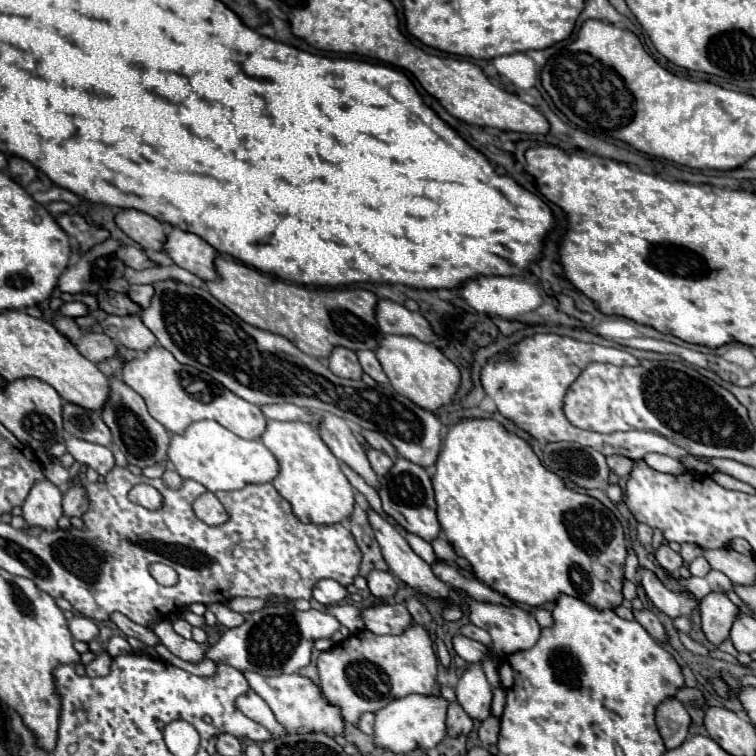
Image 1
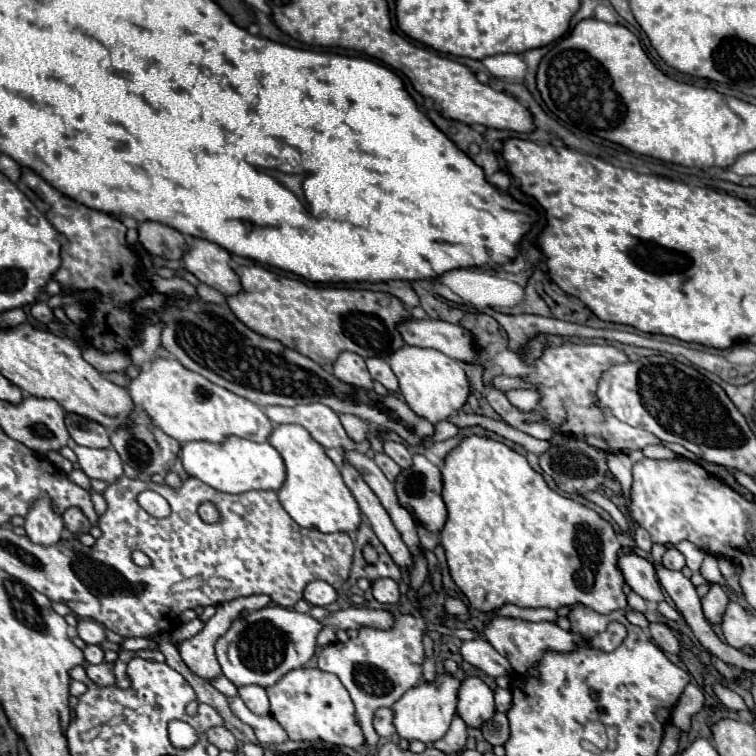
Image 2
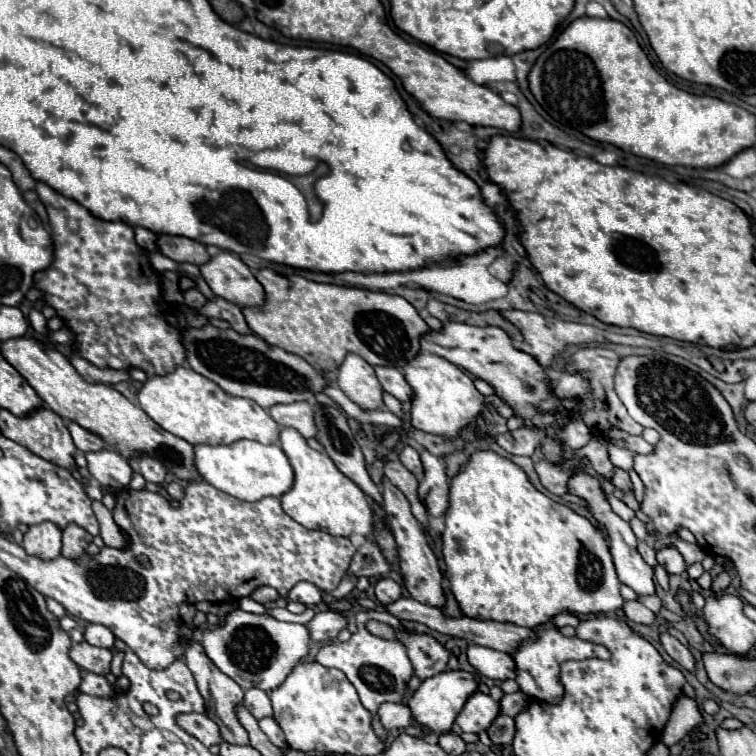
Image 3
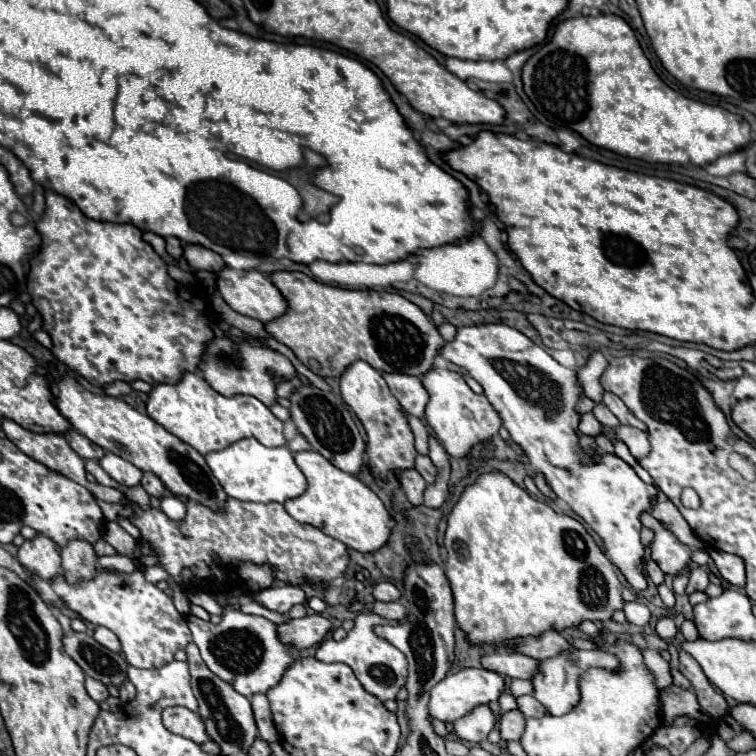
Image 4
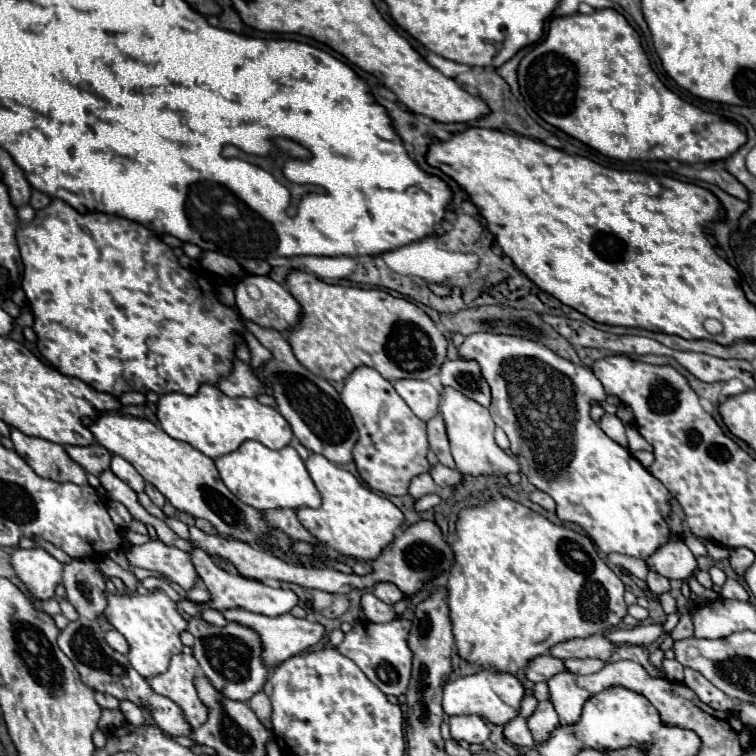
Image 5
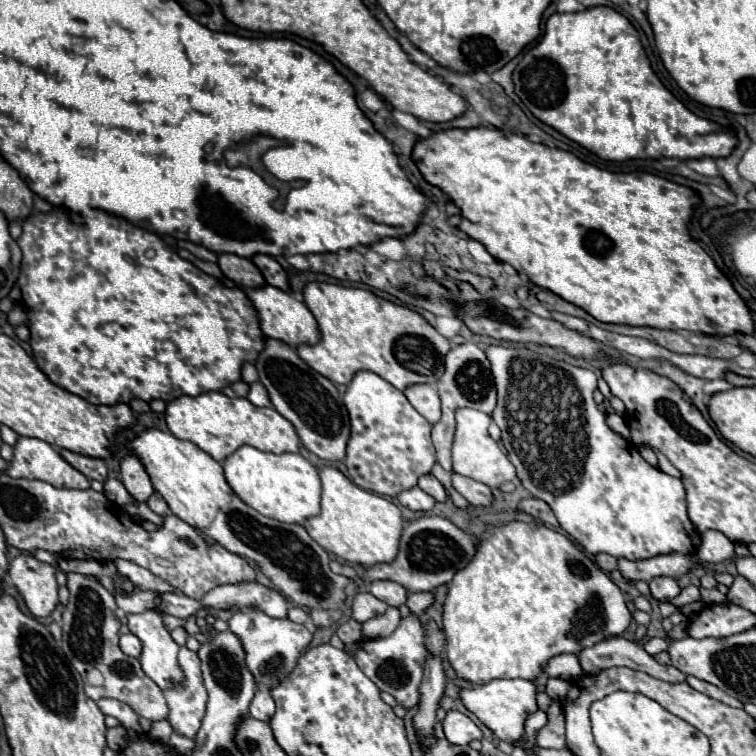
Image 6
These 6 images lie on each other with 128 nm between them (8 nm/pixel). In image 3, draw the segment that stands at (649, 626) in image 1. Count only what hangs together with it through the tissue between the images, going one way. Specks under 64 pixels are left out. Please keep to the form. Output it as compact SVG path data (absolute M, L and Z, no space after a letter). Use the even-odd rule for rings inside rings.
M662 632L662 634L660 634L660 644L662 644L662 648L668 652L668 656L670 656L674 662L678 662L678 664L680 664L682 668L686 668L686 670L694 670L694 658L692 658L688 646L684 646L680 640L676 640L676 638L670 636L668 632Z

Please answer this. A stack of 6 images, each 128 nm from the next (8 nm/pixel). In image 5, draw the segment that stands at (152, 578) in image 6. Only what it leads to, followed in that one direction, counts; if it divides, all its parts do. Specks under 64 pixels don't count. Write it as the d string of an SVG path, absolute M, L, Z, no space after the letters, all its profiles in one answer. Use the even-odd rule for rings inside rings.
M198 584L196 588L188 590L188 598L196 600L196 602L210 602L210 600L212 600L212 596L210 596L210 592L204 588L204 584Z

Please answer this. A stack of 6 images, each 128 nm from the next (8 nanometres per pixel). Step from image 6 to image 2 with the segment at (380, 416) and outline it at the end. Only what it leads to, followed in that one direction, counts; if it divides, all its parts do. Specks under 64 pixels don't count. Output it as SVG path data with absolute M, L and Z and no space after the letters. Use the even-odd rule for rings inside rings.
M340 352L340 356L334 362L334 376L344 380L346 384L372 388L372 378L368 376L364 358L360 358L354 352Z

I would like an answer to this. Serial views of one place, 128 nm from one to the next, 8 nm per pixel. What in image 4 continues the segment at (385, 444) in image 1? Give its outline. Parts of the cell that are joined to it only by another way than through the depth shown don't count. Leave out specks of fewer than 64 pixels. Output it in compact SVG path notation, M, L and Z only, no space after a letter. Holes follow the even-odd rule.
M418 454L418 456L416 456L416 462L414 462L414 468L416 468L416 472L418 472L428 484L432 484L432 480L436 480L436 468L434 468L434 464L428 460L428 456Z

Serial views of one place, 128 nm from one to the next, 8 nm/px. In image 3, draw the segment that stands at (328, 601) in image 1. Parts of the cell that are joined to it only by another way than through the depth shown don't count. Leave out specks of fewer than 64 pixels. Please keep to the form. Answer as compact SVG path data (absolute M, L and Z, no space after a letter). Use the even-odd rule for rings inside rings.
M300 582L292 588L288 598L302 602L306 606L314 606L314 604L320 604L324 600L324 590L318 588L316 584L312 584L312 582Z

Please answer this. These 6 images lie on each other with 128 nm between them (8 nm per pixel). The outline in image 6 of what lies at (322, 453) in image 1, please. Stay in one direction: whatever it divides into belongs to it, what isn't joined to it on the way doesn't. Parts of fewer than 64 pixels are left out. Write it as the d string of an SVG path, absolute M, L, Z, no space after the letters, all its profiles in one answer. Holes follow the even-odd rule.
M320 466L318 474L322 480L322 510L318 516L304 520L306 532L324 550L346 562L362 566L392 562L396 558L402 532L400 508L388 498L356 486L348 476L332 466Z

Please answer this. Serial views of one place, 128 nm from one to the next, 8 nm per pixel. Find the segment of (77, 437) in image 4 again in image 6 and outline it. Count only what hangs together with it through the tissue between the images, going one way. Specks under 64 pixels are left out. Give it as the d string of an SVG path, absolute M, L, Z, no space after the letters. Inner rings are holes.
M58 448L60 456L64 456L64 460L68 460L68 464L76 464L76 468L80 468L80 472L84 472L84 476L88 476L90 480L100 480L104 482L108 478L108 466L102 458L92 458L92 456L82 456L64 448Z

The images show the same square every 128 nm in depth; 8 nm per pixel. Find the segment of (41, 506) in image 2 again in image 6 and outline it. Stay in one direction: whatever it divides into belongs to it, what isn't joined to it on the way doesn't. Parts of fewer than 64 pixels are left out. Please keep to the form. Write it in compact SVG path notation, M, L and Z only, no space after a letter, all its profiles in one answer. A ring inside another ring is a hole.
M18 554L10 560L8 574L36 618L52 614L58 604L56 566L44 564L32 554Z

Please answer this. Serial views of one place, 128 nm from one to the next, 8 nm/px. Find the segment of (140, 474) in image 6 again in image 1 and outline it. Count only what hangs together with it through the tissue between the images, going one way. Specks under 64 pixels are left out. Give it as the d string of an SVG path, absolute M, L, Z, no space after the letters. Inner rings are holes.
M68 436L64 444L66 444L66 450L74 456L74 460L94 468L102 476L106 476L114 468L114 454L106 446L92 444L74 436Z

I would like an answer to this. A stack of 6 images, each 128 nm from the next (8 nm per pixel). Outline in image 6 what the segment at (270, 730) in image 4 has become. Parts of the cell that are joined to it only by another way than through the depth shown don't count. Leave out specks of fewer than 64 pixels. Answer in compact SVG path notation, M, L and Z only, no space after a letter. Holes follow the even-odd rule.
M258 690L250 702L250 716L262 722L270 722L274 714L274 700L268 690Z

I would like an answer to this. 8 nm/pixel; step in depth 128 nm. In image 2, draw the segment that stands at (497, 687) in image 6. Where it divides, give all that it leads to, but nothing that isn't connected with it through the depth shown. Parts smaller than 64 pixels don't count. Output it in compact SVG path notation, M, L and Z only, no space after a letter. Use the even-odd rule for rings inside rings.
M442 674L442 676L436 676L434 682L430 684L420 684L412 690L408 690L398 702L394 702L392 706L392 712L394 712L394 718L392 718L392 724L396 728L396 734L408 742L412 740L420 740L424 744L432 744L436 740L440 740L450 722L452 722L452 716L456 714L456 692L458 692L458 686L460 682L450 676L450 674Z

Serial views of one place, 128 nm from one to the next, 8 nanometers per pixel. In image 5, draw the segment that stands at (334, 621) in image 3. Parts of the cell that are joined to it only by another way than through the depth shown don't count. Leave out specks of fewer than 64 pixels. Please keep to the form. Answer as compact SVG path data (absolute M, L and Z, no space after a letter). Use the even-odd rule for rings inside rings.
M232 608L232 610L224 610L222 612L224 618L228 622L240 622L244 626L250 626L254 628L260 638L262 638L262 644L264 644L264 660L268 666L276 666L284 660L288 660L290 656L296 656L304 650L308 650L310 646L314 646L316 642L320 642L322 634L324 634L324 626L318 624L318 622L310 622L306 618L294 618L292 614L282 614L282 616L276 616L276 618L268 618L268 616L262 616L262 614L254 614L254 612L248 612L248 610L240 610L240 608Z

